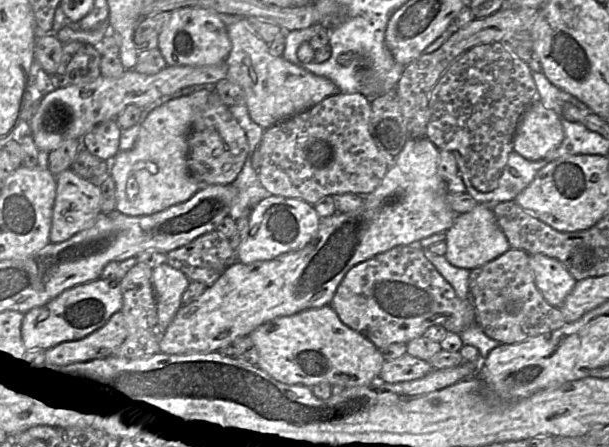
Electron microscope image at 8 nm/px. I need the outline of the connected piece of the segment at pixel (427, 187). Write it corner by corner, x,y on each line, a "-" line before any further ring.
425,136
408,138
399,154
391,160
380,184
363,197
360,208
320,218
314,237
299,250
267,261
251,264
237,261
229,266
196,300
177,311
162,335
160,352
172,355
218,351
231,345
237,338
248,336
258,326
272,319
330,305
338,285
352,267
394,247
417,244
432,234
446,232
453,225
457,214
447,202
447,183
437,170
438,152
438,148

